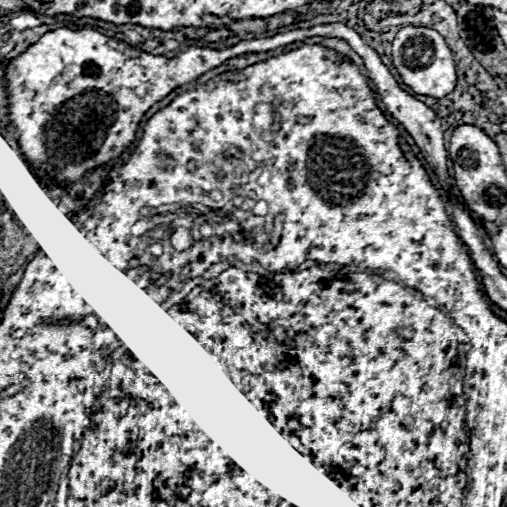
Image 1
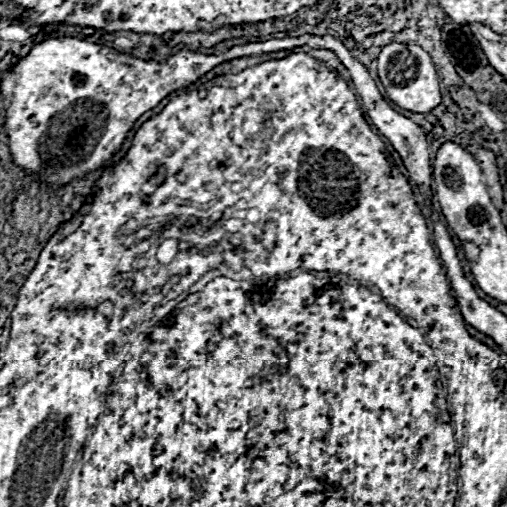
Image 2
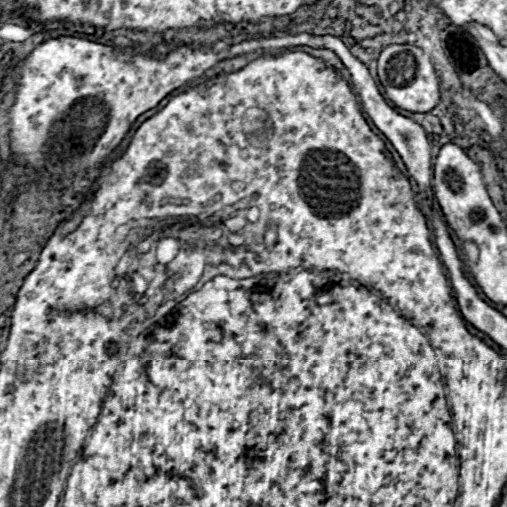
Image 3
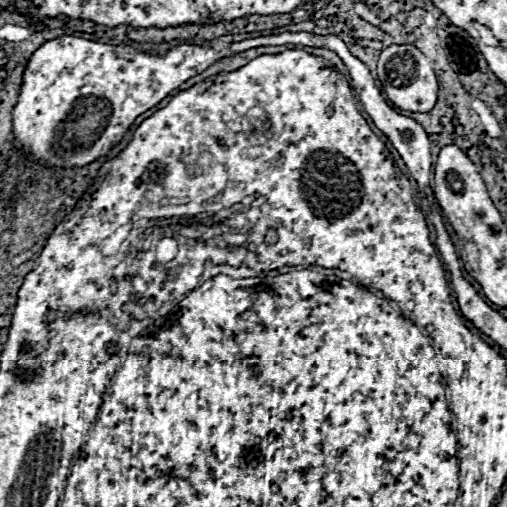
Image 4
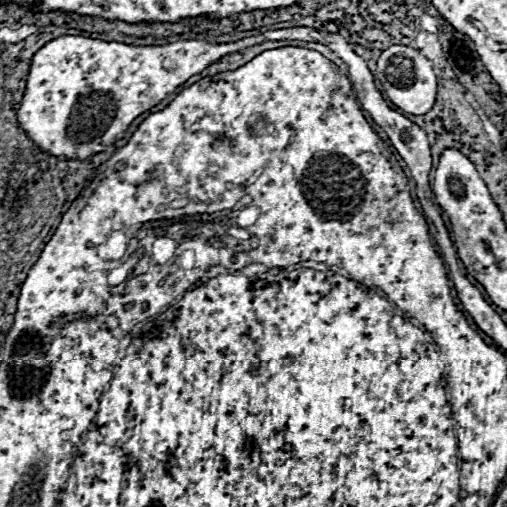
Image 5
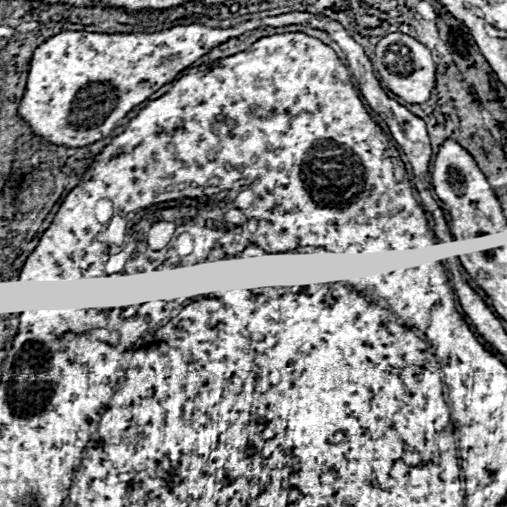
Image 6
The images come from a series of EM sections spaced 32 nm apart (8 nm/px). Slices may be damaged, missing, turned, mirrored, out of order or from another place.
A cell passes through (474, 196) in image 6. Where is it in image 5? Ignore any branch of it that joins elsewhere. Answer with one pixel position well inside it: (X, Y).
(494, 258)

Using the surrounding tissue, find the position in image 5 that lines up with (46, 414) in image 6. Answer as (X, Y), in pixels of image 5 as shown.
(44, 400)

